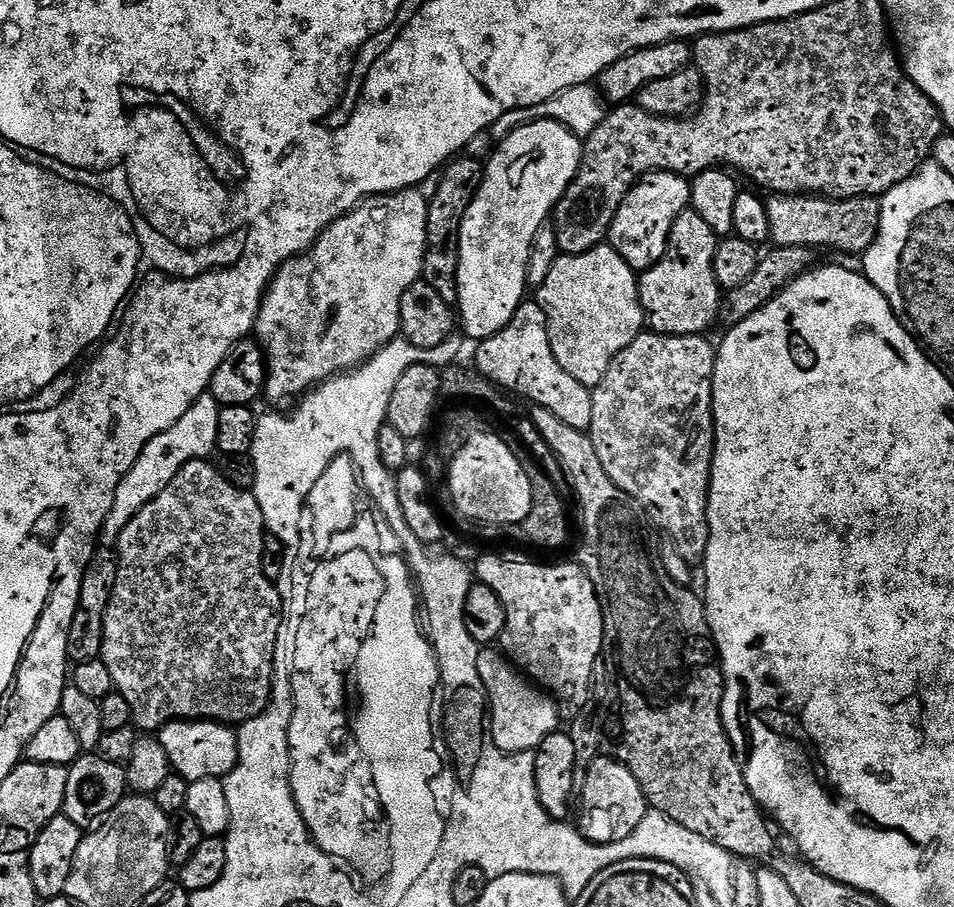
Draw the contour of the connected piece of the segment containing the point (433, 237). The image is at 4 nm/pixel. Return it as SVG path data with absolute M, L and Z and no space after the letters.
M467 154L457 155L448 161L440 172L438 191L428 202L428 245L424 251L424 270L422 279L446 302L455 305L458 301L458 262L460 261L460 231L466 218L466 210L470 210L470 202L474 202L474 194L484 181L484 164Z

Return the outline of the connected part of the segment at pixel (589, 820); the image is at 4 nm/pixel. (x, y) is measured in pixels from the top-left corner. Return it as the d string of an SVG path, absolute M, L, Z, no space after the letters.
M601 754L590 766L582 781L582 792L583 788L584 813L580 816L578 827L593 844L616 844L631 838L644 813L650 808L644 792L638 786L638 778L630 774L625 764L608 754Z

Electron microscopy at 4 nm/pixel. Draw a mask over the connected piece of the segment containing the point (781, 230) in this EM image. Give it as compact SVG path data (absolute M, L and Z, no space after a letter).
M772 194L767 197L770 240L777 248L802 246L819 250L832 247L836 252L863 254L875 242L880 229L880 200L875 196L855 196L849 200L830 200L815 194Z

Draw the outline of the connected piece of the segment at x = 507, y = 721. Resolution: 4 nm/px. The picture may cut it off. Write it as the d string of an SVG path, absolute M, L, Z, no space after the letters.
M481 647L478 674L482 678L484 692L488 695L490 735L501 749L531 752L561 727L562 717L556 701L527 675L517 671L512 661L495 647Z

